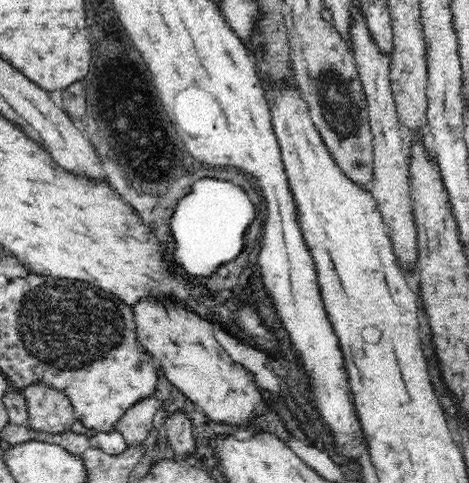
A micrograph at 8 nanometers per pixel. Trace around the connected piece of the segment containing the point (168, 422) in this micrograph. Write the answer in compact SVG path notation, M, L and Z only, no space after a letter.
M175 411L165 417L162 417L168 437L168 443L174 450L176 458L186 458L196 442L192 433L192 422L184 412Z

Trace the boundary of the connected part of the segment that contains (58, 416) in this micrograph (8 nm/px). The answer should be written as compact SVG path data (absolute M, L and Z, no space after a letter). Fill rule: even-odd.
M38 382L23 388L21 393L28 407L27 426L31 429L55 435L67 431L75 422L72 403L62 391Z

